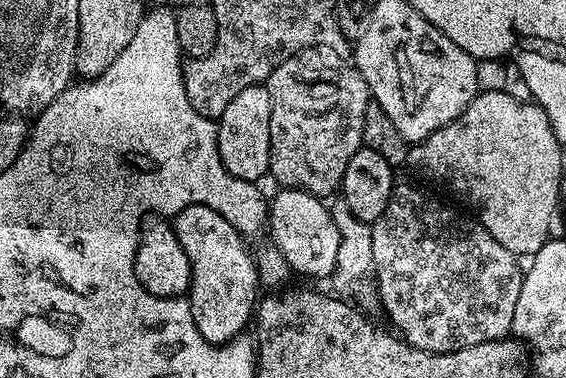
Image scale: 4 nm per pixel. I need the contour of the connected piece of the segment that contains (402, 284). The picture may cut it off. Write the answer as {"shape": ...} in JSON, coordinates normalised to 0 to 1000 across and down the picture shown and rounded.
{"shape":[[[694,497],[693,534],[675,558],[675,569],[666,585],[655,587],[657,630],[661,632],[661,743],[671,762],[671,807],[686,825],[686,839],[701,860],[705,889],[733,923],[744,923],[754,934],[793,934],[809,929],[816,918],[837,918],[845,907],[860,902],[889,902],[905,881],[905,847],[908,844],[908,810],[915,804],[915,770],[922,770],[922,701],[917,701],[913,672],[894,664],[866,611],[859,611],[848,598],[846,585],[820,574],[811,574],[799,553],[790,553],[784,542],[776,542],[770,532],[761,532],[756,521],[747,521],[735,500]]]}

